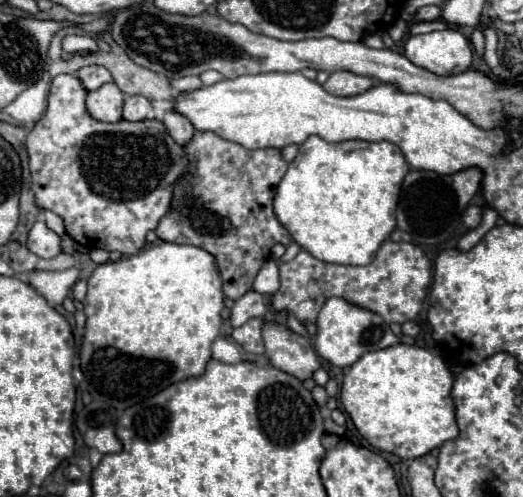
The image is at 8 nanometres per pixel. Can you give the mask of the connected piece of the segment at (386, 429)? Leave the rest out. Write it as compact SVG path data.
M393 345L365 353L341 385L341 403L371 447L401 459L417 459L459 435L451 399L453 375L447 361L415 345Z

